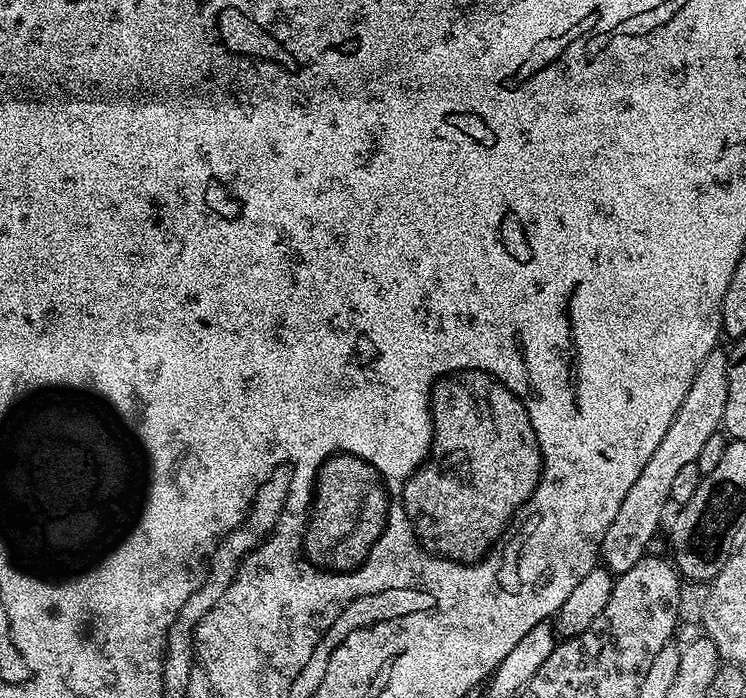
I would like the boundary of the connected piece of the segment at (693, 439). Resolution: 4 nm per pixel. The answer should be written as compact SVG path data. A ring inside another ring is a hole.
M720 346L710 350L702 366L698 366L694 382L690 382L690 390L686 390L686 398L682 398L682 406L678 406L678 414L674 414L674 422L670 422L670 430L666 430L662 442L658 442L658 450L650 454L650 462L642 466L642 474L638 474L626 498L622 498L622 506L618 506L614 522L610 522L610 530L606 530L602 538L599 559L609 572L619 574L630 570L630 566L649 555L651 548L648 547L664 520L664 507L670 504L670 486L674 478L685 466L696 463L710 434L721 431L722 414L726 414L727 373L727 351Z

